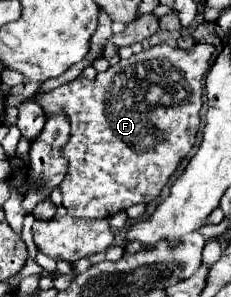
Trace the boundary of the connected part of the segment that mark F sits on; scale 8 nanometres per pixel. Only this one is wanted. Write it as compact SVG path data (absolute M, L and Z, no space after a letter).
M157 44L139 54L131 54L127 60L121 60L115 66L109 66L109 70L99 72L95 80L79 76L73 82L37 98L39 106L43 106L49 114L65 112L71 122L71 138L63 148L69 170L59 186L63 206L67 208L69 216L109 218L133 204L149 204L161 196L165 184L197 142L201 122L199 112L203 104L203 78L209 72L211 56L211 44L195 44L189 50Z

